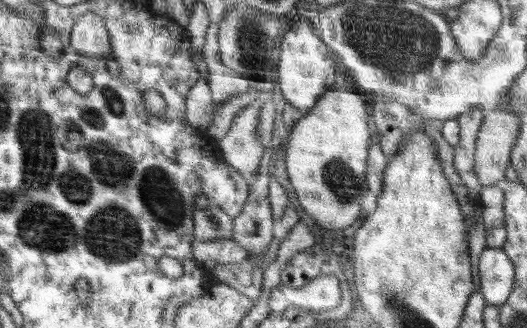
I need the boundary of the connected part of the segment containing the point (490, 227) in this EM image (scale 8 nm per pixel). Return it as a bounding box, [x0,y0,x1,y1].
[479,185,507,247]

